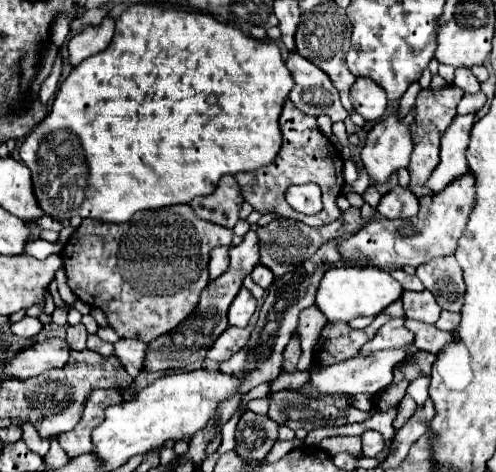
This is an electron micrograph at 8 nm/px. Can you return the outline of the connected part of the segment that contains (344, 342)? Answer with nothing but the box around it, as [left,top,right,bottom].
[313,301,405,365]

